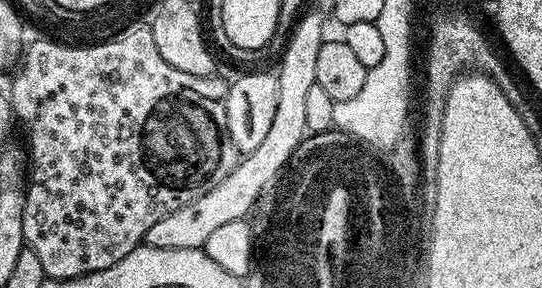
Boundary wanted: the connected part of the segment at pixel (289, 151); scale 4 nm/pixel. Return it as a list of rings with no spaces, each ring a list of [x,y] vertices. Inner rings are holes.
[[[305,16],[297,21],[296,27],[291,31],[286,41],[286,51],[283,52],[276,68],[276,118],[272,118],[272,127],[264,137],[264,142],[260,142],[256,150],[245,153],[232,170],[232,174],[228,174],[228,178],[220,182],[220,186],[212,186],[212,190],[208,190],[208,194],[204,194],[196,202],[188,202],[188,206],[180,206],[180,210],[172,210],[172,214],[154,223],[145,238],[149,247],[160,250],[205,249],[208,237],[217,228],[227,222],[246,220],[249,212],[253,213],[259,207],[267,189],[285,173],[286,164],[292,158],[293,152],[308,135],[304,122],[308,115],[308,90],[312,90],[312,86],[317,82],[316,56],[320,53],[324,41],[321,18]]]

